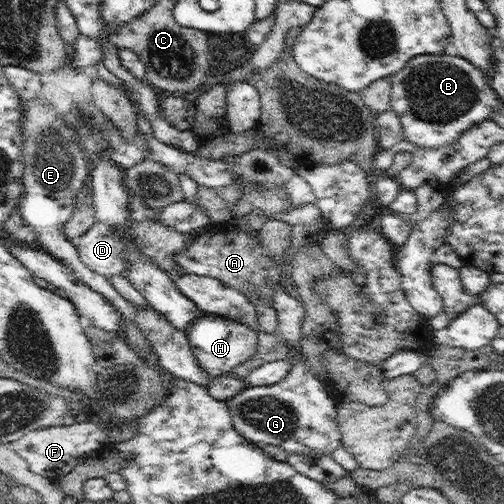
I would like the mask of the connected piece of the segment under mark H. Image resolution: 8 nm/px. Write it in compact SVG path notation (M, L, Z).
M202 313L189 324L185 333L200 368L211 380L218 376L232 376L236 366L247 362L257 352L257 332L225 316Z

